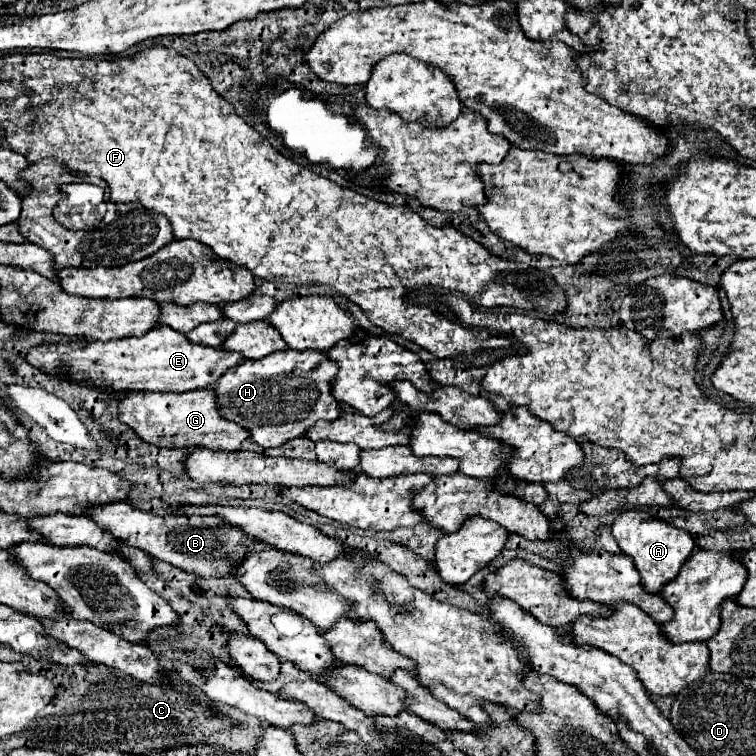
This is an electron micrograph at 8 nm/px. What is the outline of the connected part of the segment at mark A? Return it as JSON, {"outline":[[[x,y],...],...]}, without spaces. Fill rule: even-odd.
{"outline":[[[628,510],[618,514],[612,522],[612,534],[622,552],[634,560],[636,570],[642,576],[642,584],[650,594],[658,594],[668,582],[672,582],[678,576],[680,568],[690,558],[696,546],[694,540],[690,540],[690,534],[640,510]]]}

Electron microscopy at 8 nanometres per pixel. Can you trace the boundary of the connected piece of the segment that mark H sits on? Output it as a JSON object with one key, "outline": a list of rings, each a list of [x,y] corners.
{"outline":[[[282,350],[262,360],[242,360],[212,384],[222,416],[250,430],[250,438],[262,448],[276,448],[304,436],[318,420],[334,420],[342,406],[334,400],[332,380],[338,372],[334,360],[318,350]]]}

